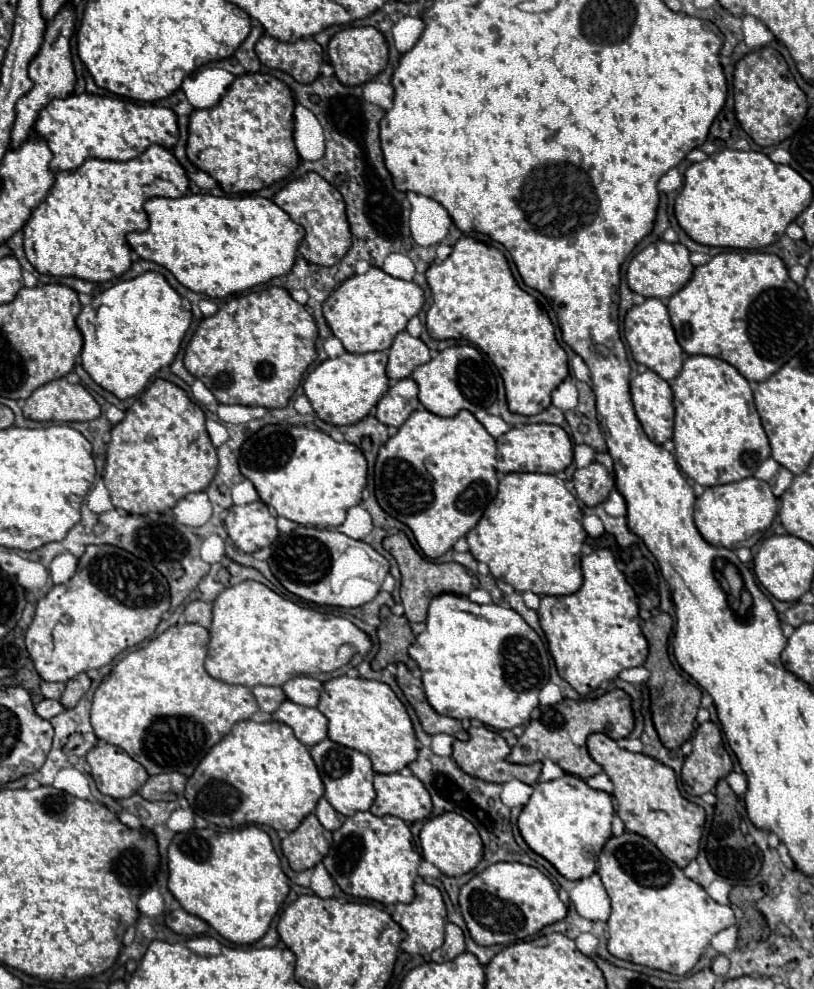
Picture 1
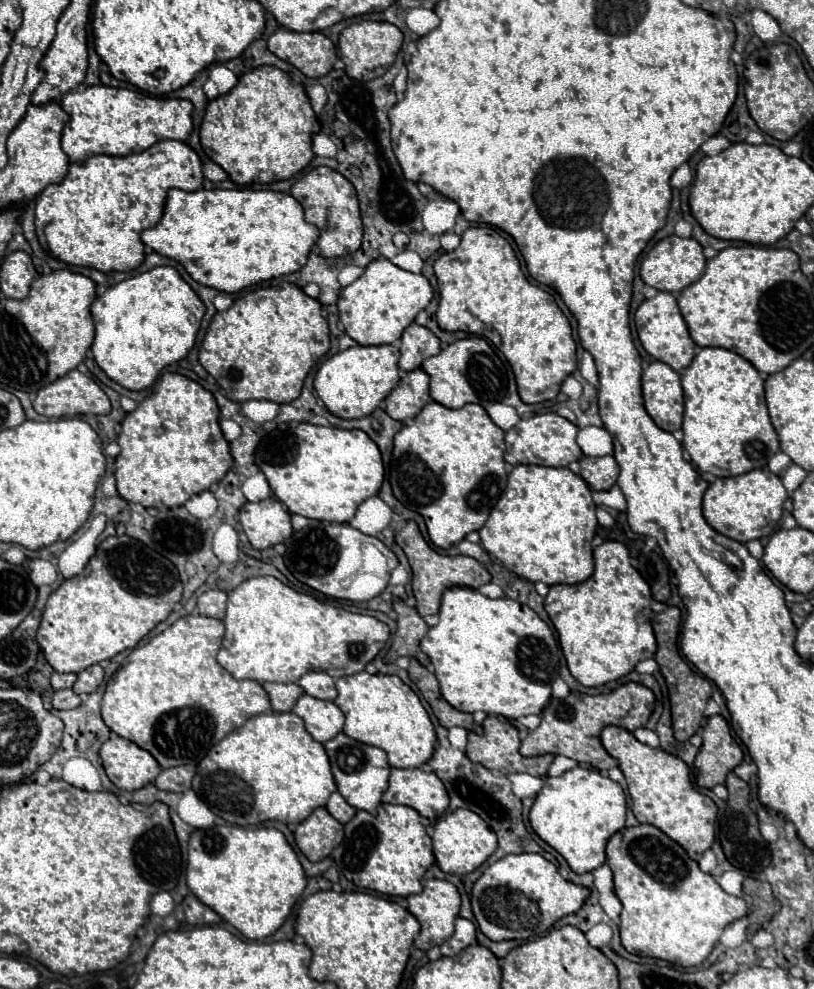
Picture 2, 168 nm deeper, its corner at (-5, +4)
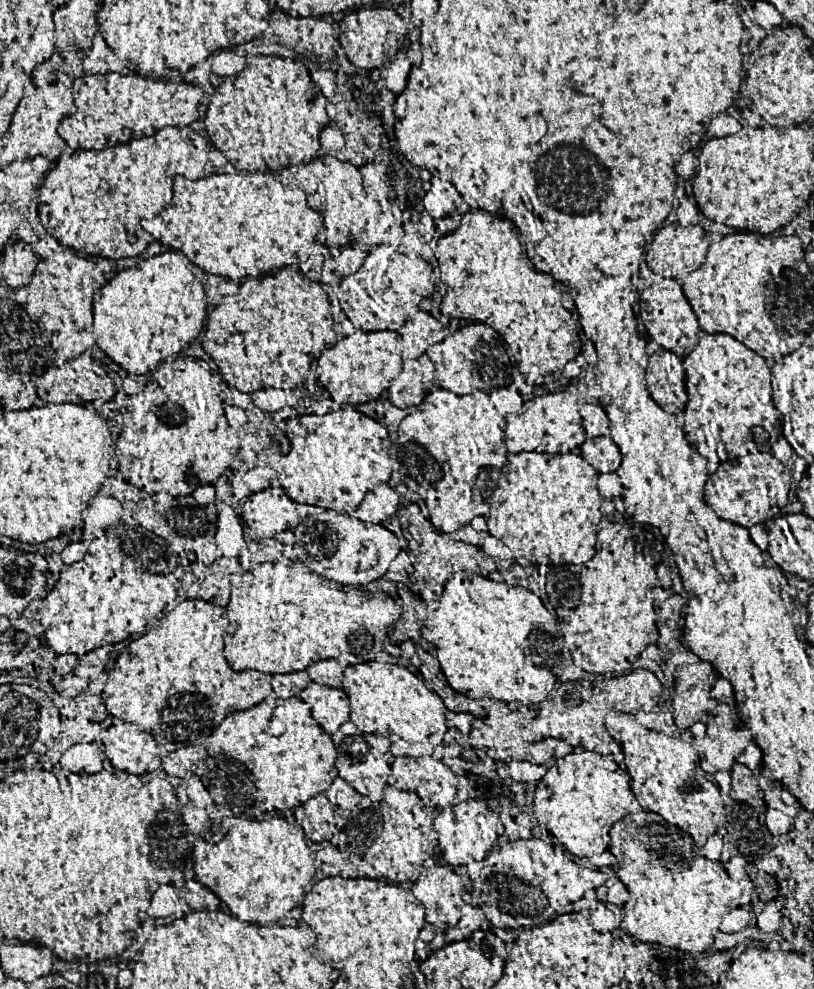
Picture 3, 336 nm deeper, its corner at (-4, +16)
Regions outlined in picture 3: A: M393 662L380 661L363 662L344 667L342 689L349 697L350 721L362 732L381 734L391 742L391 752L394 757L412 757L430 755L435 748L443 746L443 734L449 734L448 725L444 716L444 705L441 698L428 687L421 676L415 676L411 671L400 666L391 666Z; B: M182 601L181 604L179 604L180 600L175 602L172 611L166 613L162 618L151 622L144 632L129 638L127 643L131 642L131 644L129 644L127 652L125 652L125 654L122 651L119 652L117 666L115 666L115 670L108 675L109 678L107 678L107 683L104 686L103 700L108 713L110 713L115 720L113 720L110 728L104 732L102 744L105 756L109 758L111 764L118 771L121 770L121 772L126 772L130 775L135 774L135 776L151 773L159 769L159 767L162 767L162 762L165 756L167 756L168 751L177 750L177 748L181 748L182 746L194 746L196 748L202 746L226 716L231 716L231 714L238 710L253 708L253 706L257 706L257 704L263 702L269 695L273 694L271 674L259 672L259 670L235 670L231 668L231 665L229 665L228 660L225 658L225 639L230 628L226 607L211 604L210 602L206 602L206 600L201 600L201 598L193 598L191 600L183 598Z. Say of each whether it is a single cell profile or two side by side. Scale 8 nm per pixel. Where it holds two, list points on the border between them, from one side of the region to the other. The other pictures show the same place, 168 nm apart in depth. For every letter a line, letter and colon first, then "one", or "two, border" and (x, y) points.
A: one
B: two, border (115, 719), (118, 718), (122, 721), (134, 723), (148, 731), (168, 750)

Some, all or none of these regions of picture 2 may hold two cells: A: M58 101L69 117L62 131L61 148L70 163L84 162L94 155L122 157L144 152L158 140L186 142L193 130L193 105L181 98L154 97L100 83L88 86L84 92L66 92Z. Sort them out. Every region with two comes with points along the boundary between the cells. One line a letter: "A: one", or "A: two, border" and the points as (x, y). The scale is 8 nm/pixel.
A: one

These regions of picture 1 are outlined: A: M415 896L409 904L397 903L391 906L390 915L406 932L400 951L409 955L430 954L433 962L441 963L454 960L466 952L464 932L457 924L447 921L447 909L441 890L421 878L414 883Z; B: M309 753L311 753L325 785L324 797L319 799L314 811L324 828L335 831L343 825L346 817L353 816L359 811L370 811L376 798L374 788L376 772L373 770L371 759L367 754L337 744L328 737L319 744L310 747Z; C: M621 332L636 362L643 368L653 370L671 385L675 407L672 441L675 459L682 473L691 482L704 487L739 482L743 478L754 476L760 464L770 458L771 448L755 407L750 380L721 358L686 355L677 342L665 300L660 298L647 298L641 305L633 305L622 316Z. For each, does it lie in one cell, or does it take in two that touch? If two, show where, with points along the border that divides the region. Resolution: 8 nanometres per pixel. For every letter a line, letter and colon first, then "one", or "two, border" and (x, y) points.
A: two, border (448, 922), (444, 926), (443, 943), (429, 953)
B: two, border (324, 796), (340, 813), (346, 816)
C: two, border (686, 355), (677, 375), (668, 381)

